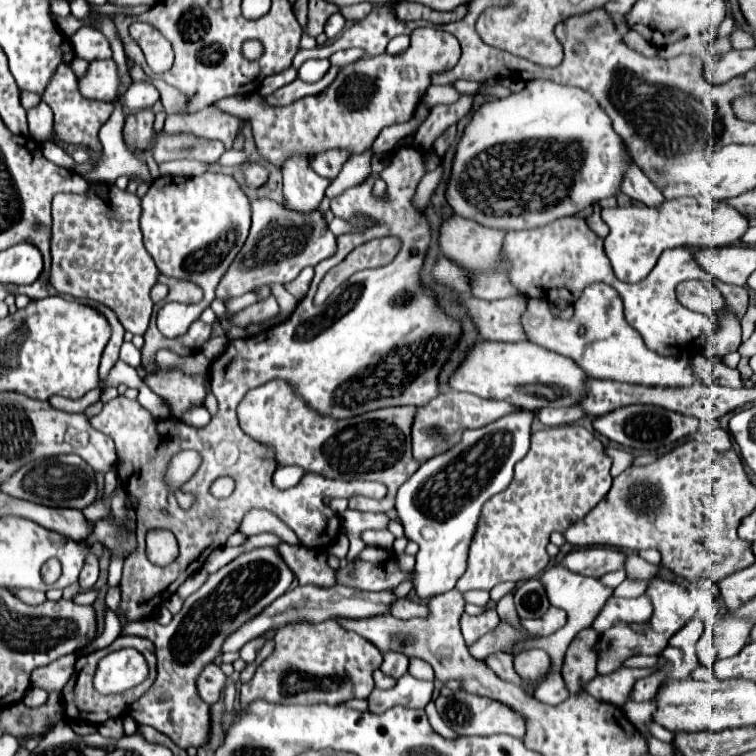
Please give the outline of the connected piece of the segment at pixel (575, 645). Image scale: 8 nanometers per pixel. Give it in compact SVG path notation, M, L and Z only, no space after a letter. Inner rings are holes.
M583 629L569 645L567 653L565 653L565 661L563 661L563 669L561 675L567 681L567 687L571 689L571 693L579 693L581 691L581 683L589 681L591 677L597 675L595 671L595 663L597 663L597 655L593 651L593 645L597 643L597 635L595 631Z

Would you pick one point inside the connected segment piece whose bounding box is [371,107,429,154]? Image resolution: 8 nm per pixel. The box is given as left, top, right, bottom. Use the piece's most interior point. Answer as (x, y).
(390, 136)

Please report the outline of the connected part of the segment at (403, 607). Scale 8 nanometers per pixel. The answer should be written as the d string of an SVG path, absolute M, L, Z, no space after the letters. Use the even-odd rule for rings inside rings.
M399 599L393 607L391 607L391 615L397 619L415 619L415 617L427 617L427 605L425 603L415 603L415 601L407 601Z

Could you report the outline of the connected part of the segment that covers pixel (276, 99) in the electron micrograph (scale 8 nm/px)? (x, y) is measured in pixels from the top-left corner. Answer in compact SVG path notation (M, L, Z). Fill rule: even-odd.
M333 65L327 75L315 83L305 83L301 79L295 79L293 83L277 89L273 95L267 97L267 103L269 105L289 105L301 97L307 97L307 95L315 95L315 93L321 93L323 89L327 89L327 85L331 85L331 81L337 77L339 73L339 65Z

